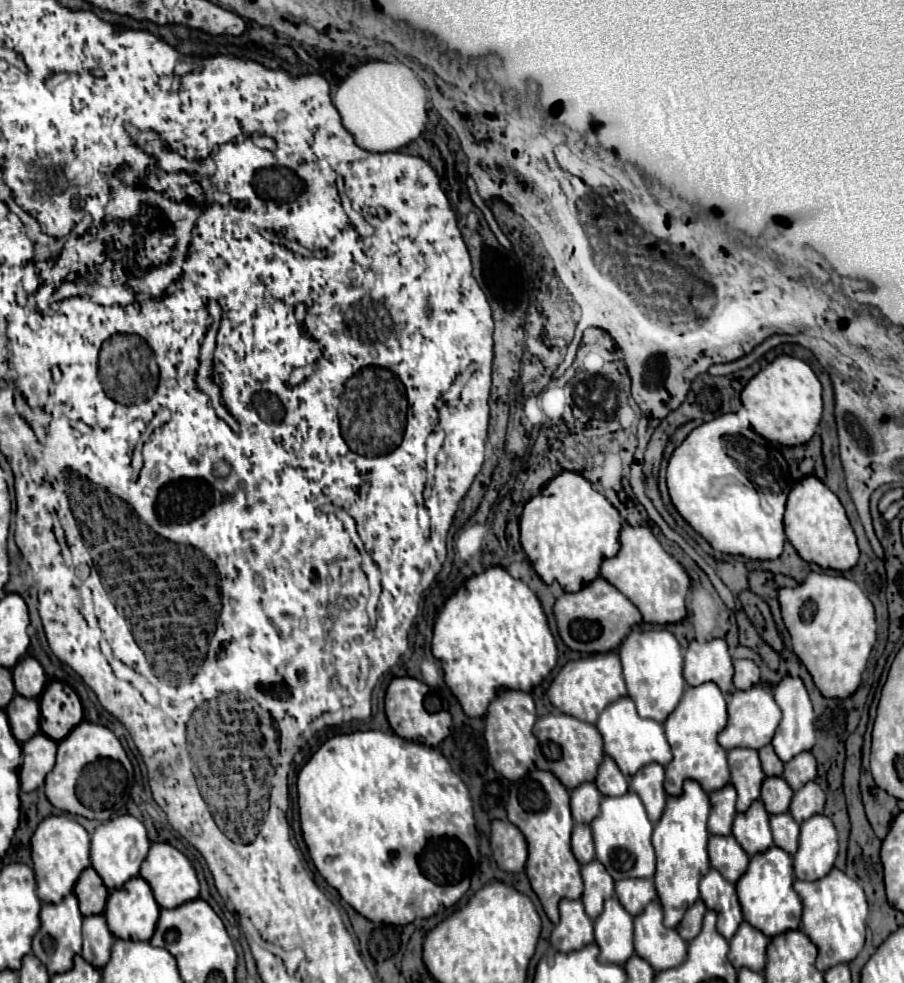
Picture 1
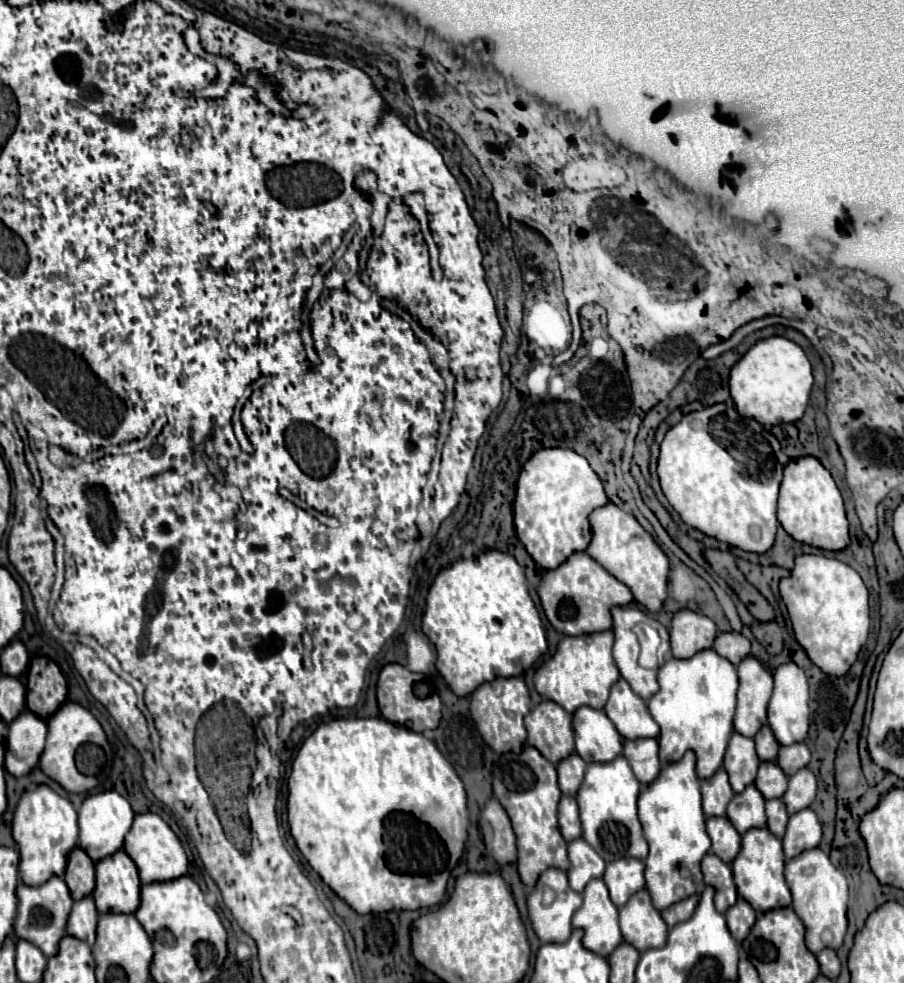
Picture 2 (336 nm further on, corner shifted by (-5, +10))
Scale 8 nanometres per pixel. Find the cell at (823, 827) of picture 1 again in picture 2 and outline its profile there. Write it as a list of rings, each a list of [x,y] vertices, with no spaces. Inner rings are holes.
[[[805,808],[803,812],[795,812],[795,816],[789,816],[787,832],[783,836],[783,852],[787,860],[799,856],[803,850],[819,846],[819,842],[821,824],[813,810]]]

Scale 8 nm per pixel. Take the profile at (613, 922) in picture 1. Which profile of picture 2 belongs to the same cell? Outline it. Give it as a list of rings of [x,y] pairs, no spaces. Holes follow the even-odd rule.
[[[601,878],[591,880],[591,884],[587,884],[581,896],[583,904],[571,918],[571,924],[573,928],[585,930],[585,948],[607,958],[623,940],[619,930],[617,908],[611,902],[609,890]]]

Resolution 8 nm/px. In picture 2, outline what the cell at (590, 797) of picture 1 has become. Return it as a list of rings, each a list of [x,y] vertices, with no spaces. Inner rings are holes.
[[[571,754],[557,764],[559,788],[565,796],[575,796],[577,794],[577,790],[583,782],[583,776],[585,776],[585,768],[587,768],[587,764],[583,762],[583,758],[579,754]]]

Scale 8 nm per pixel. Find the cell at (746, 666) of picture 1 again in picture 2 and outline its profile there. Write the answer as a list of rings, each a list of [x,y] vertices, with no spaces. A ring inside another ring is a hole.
[[[721,632],[717,638],[715,638],[715,644],[713,644],[713,650],[717,654],[721,654],[723,658],[727,658],[731,664],[739,664],[745,656],[749,656],[751,652],[751,642],[737,634],[737,632]]]

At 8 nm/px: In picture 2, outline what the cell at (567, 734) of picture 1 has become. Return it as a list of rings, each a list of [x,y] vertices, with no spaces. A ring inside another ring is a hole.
[[[551,700],[539,702],[525,716],[525,728],[527,744],[537,748],[553,764],[575,752],[571,714]]]

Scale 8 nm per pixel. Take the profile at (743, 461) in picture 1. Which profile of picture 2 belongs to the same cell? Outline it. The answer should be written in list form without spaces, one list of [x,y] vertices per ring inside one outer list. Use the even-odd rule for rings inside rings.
[[[731,402],[713,404],[709,408],[685,414],[663,438],[657,474],[661,490],[669,504],[679,512],[687,526],[701,530],[719,542],[737,546],[747,552],[767,552],[775,542],[777,532],[777,494],[783,478],[783,468],[789,458],[781,452],[777,438],[753,418],[737,414]]]

